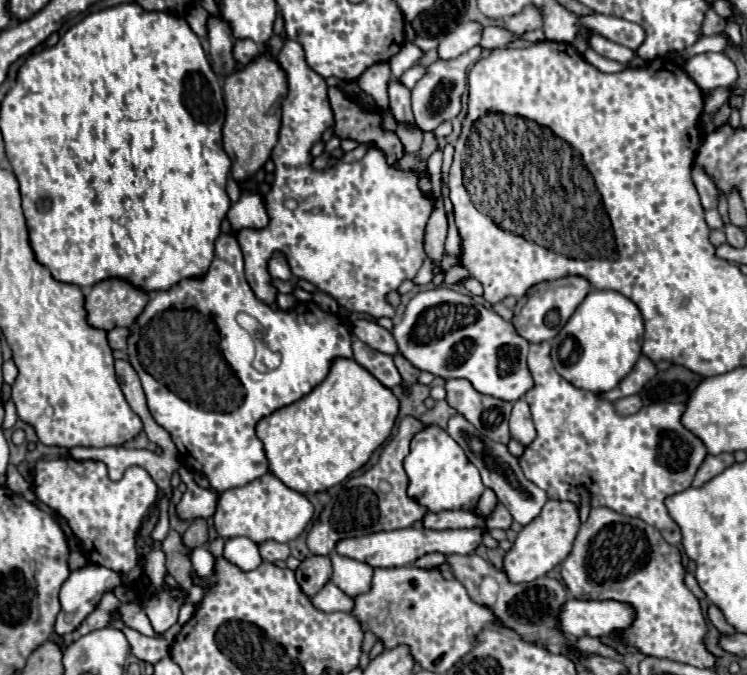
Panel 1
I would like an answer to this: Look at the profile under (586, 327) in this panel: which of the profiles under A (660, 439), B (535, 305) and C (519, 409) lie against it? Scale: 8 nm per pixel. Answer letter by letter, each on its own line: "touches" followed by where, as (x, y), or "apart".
A: touches (564, 377)
B: touches (570, 315)
C: apart

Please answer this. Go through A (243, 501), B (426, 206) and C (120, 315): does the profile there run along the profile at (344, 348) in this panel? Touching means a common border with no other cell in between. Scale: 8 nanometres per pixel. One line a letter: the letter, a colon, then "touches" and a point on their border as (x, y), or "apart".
A: touches (245, 484)
B: touches (245, 276)
C: touches (142, 311)

